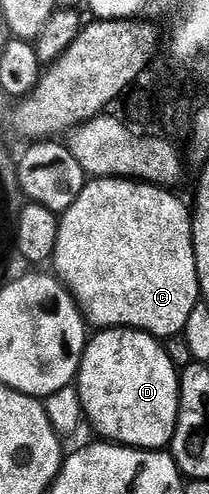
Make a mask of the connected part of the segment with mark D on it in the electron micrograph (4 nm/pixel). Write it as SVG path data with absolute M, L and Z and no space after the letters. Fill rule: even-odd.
M103 329L90 336L86 351L83 352L83 360L79 366L77 376L77 394L82 414L89 422L95 426L96 436L110 441L116 445L125 447L138 447L145 451L158 451L166 448L172 437L175 435L175 426L179 420L179 380L181 378L180 368L175 368L175 363L171 360L171 355L166 351L164 344L156 339L154 335L148 335L146 331L137 331L134 329Z

